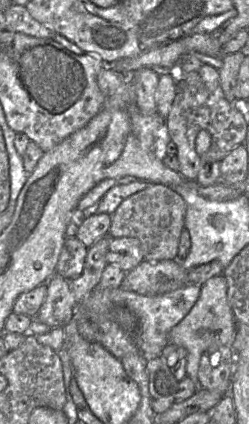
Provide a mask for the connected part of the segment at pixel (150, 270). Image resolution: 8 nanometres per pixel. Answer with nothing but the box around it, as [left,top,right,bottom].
[119,259,224,296]

